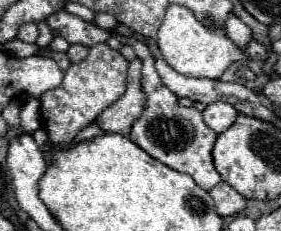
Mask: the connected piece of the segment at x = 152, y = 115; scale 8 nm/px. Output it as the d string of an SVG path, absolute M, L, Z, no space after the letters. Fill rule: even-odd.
M111 29L109 35L117 37L123 45L131 45L135 49L135 53L141 55L141 59L143 59L141 91L147 97L147 105L145 105L143 115L133 123L129 139L135 145L139 145L145 153L149 153L153 159L161 161L163 165L191 175L199 187L203 187L207 191L211 187L215 187L221 181L221 175L217 173L217 169L213 165L213 157L211 157L213 145L217 141L217 133L207 127L201 111L197 111L195 107L179 105L177 97L171 95L171 91L167 91L167 87L163 87L163 83L159 83L157 71L153 67L149 67L149 57L153 57L153 55L151 55L151 51L147 49L145 43L141 43L135 37L125 37L117 29Z

